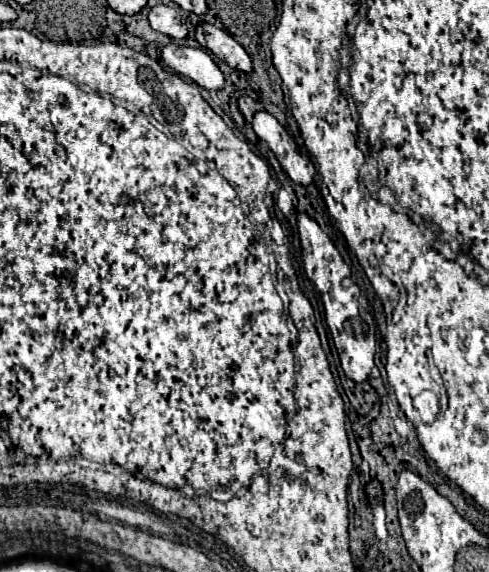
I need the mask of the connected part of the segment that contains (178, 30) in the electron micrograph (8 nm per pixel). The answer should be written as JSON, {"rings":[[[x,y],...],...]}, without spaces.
{"rings":[[[161,2],[153,8],[149,8],[149,22],[151,22],[153,30],[157,30],[173,40],[183,40],[187,36],[187,26],[185,26],[185,20],[181,18],[181,14],[175,8],[169,8]]]}

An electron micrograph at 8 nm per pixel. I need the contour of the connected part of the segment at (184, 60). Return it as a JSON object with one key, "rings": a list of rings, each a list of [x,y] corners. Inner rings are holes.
{"rings":[[[171,42],[161,48],[161,58],[171,70],[191,78],[201,88],[221,90],[225,84],[225,78],[217,68],[217,64],[201,48],[191,48],[191,46],[181,46]]]}

